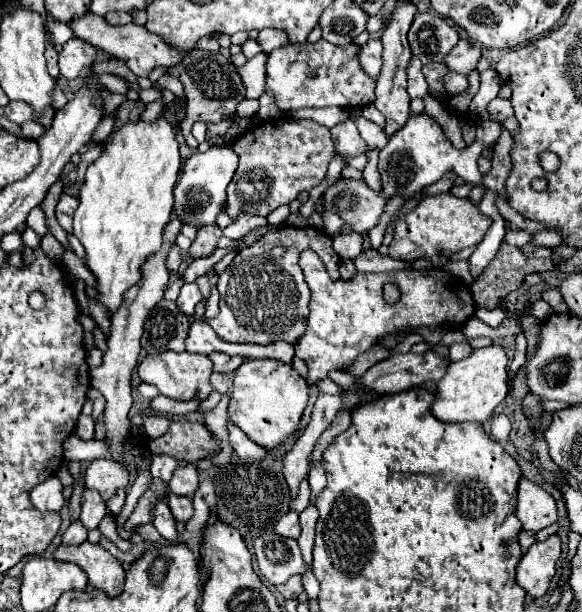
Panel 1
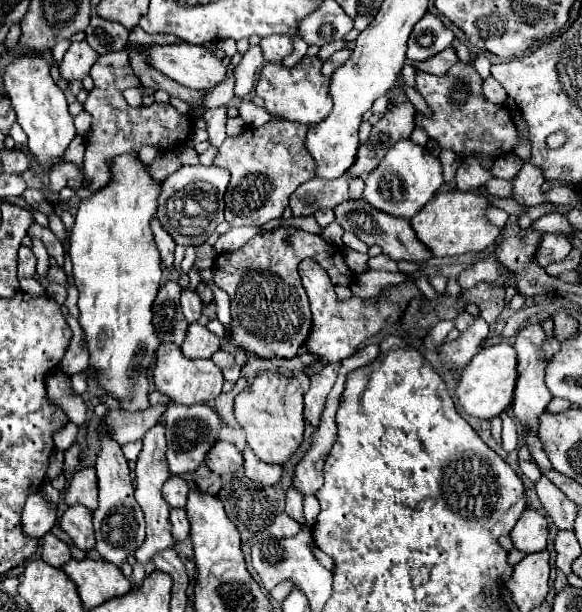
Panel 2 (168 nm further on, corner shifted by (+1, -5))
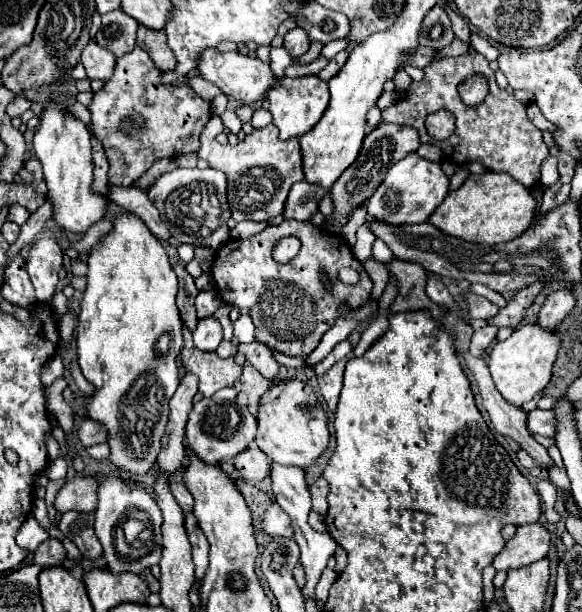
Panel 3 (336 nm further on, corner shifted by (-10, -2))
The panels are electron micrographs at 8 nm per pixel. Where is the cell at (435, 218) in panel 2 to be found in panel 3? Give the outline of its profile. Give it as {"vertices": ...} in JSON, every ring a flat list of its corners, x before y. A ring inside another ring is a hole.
{"vertices":[[482,172,470,176,458,190,452,190,430,216,430,224,442,232,478,244,500,244,520,236,532,222,536,200,528,188,504,172]]}

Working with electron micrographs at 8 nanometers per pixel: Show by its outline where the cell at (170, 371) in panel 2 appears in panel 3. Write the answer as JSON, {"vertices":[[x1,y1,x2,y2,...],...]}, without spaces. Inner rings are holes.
{"vertices":[[184,326,184,348,180,352,186,372,192,372,200,378,200,392,212,396,214,392,234,386,242,374,242,366,234,358,220,358,216,352,202,352,192,342,192,332]]}

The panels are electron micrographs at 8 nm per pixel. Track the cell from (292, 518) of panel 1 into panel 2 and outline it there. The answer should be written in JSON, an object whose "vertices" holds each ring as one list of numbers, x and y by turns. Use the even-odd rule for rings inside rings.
{"vertices":[[281,513,279,517,275,517,275,521,271,525,271,535,273,537,295,537,299,533,299,529,301,529,301,525,295,519]]}

